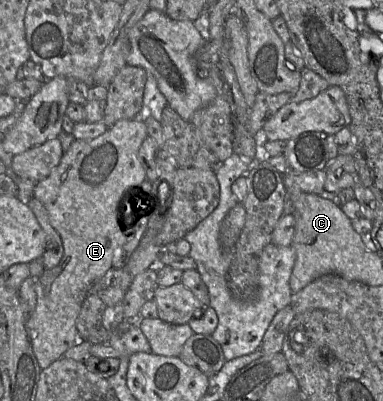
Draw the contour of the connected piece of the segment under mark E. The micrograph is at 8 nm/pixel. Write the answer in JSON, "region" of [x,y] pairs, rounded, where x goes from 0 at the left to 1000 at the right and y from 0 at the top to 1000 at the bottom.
{"region":[[[313,299],[253,344],[196,349],[164,384],[151,414],[120,444],[91,456],[89,494],[120,519],[131,559],[157,586],[164,611],[164,641],[157,656],[136,671],[117,673],[91,696],[97,756],[68,798],[81,865],[107,920],[164,893],[180,868],[219,850],[206,840],[198,798],[232,721],[282,673],[324,666],[366,608],[371,594],[339,589],[337,559],[345,549],[326,529],[321,536],[319,519],[324,524],[334,484],[358,471],[350,464],[371,464],[381,446],[381,426],[363,397],[363,369],[384,342],[384,317],[373,299]]]}

